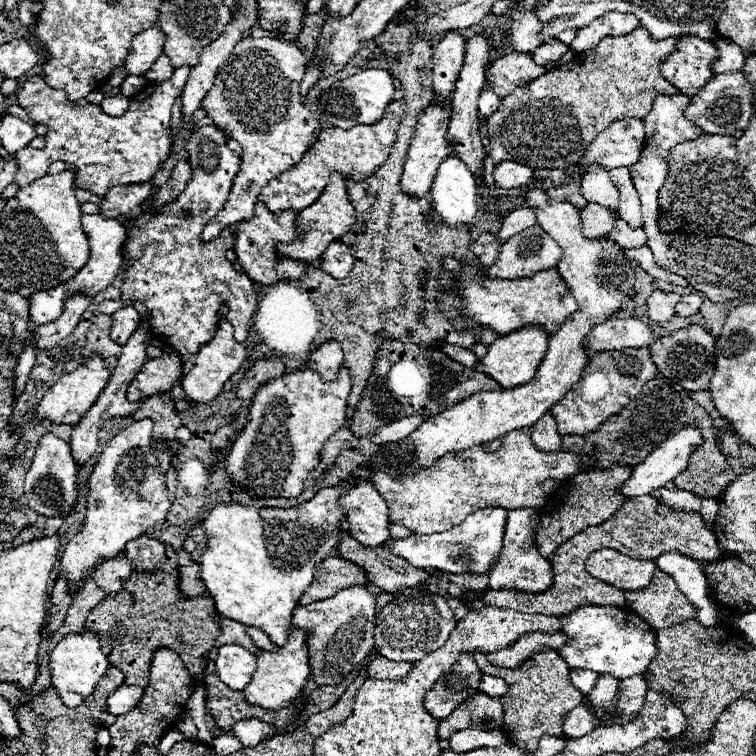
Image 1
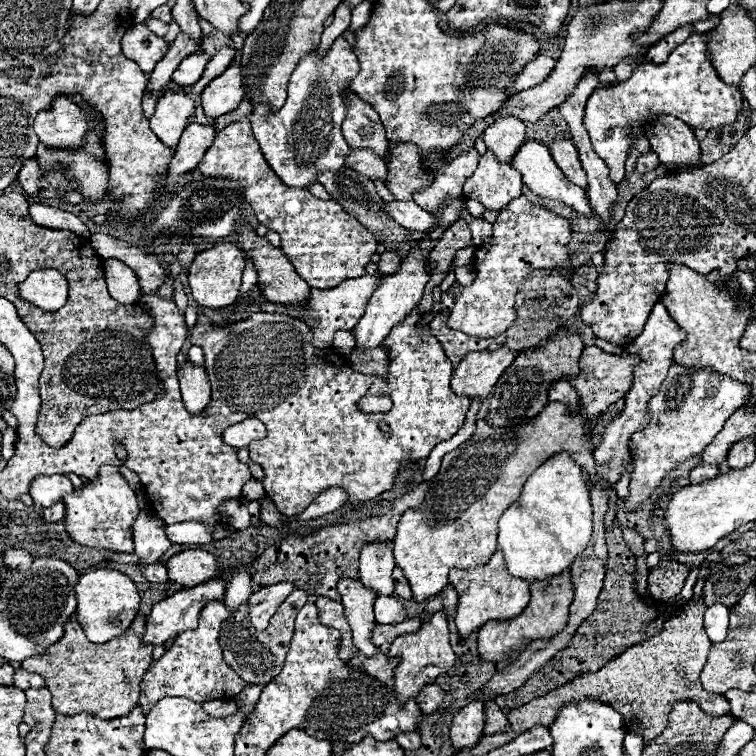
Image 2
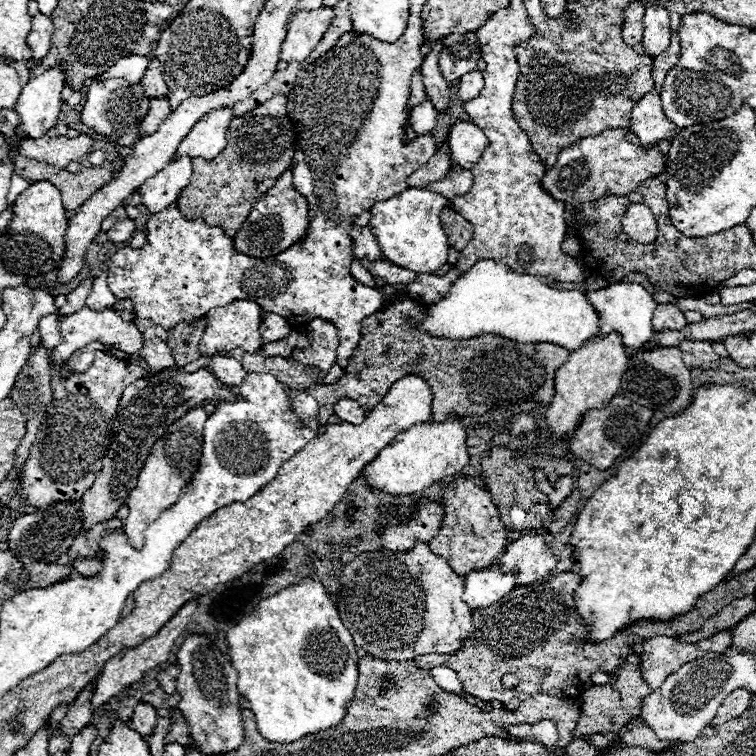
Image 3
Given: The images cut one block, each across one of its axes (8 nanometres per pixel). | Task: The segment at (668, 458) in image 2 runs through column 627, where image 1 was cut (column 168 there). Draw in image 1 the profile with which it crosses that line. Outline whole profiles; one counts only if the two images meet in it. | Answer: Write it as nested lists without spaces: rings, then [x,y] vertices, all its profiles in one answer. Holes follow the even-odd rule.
[[[150,418],[132,422],[108,442],[94,466],[94,472],[88,480],[90,490],[84,526],[66,544],[58,564],[58,578],[66,576],[68,592],[72,596],[82,590],[86,574],[96,570],[96,564],[100,560],[122,554],[130,540],[144,536],[156,522],[166,516],[170,508],[170,498],[166,494],[166,476],[160,474],[160,464],[150,452],[150,436]]]

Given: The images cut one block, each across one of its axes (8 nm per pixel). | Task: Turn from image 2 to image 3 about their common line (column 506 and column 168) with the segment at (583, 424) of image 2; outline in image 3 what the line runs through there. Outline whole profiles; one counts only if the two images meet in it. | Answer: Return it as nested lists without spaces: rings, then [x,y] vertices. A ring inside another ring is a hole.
[[[194,408],[186,412],[182,418],[178,418],[172,426],[166,428],[164,436],[150,450],[150,456],[146,458],[146,464],[142,466],[142,472],[138,474],[136,488],[130,492],[128,502],[126,502],[130,508],[130,514],[122,522],[124,532],[130,538],[134,548],[142,548],[142,542],[144,542],[142,532],[146,530],[146,524],[154,522],[162,510],[170,508],[178,500],[190,474],[198,466],[198,458],[202,454],[202,442],[204,442],[202,432],[204,432],[206,420],[208,420],[208,414],[202,408]]]

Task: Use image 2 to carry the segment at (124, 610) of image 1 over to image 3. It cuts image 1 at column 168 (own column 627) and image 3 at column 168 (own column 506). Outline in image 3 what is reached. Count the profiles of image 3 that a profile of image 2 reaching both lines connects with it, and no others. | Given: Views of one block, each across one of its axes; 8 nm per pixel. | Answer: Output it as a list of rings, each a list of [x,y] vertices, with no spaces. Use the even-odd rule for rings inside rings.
[[[156,688],[154,692],[144,694],[144,696],[142,696],[142,702],[154,706],[156,710],[162,710],[162,708],[174,708],[174,706],[178,704],[178,698],[180,698],[178,692],[174,692],[174,694],[166,694],[162,688]]]

